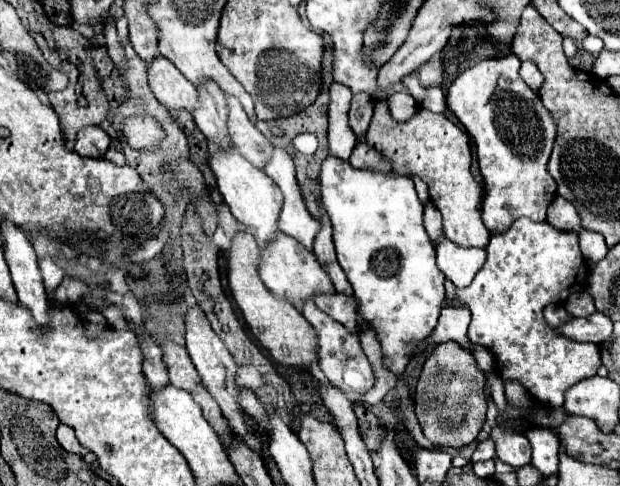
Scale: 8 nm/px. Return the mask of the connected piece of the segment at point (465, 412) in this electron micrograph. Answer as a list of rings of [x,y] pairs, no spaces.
[[[457,342],[437,344],[423,366],[415,394],[415,414],[419,418],[425,438],[435,448],[459,450],[477,438],[485,424],[485,412],[485,376],[477,368],[475,358],[465,352]]]

